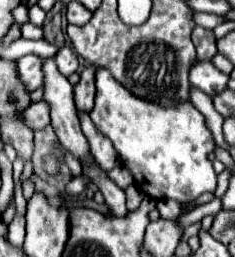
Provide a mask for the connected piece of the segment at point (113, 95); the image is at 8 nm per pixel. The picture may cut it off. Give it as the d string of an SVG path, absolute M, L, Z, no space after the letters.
M97 67L95 73L95 87L97 97L91 119L95 127L113 141L121 163L133 173L141 193L151 199L189 203L207 191L215 191L217 175L209 161L215 141L205 125L205 117L191 103L161 107L143 101L131 95L107 69L101 67Z

